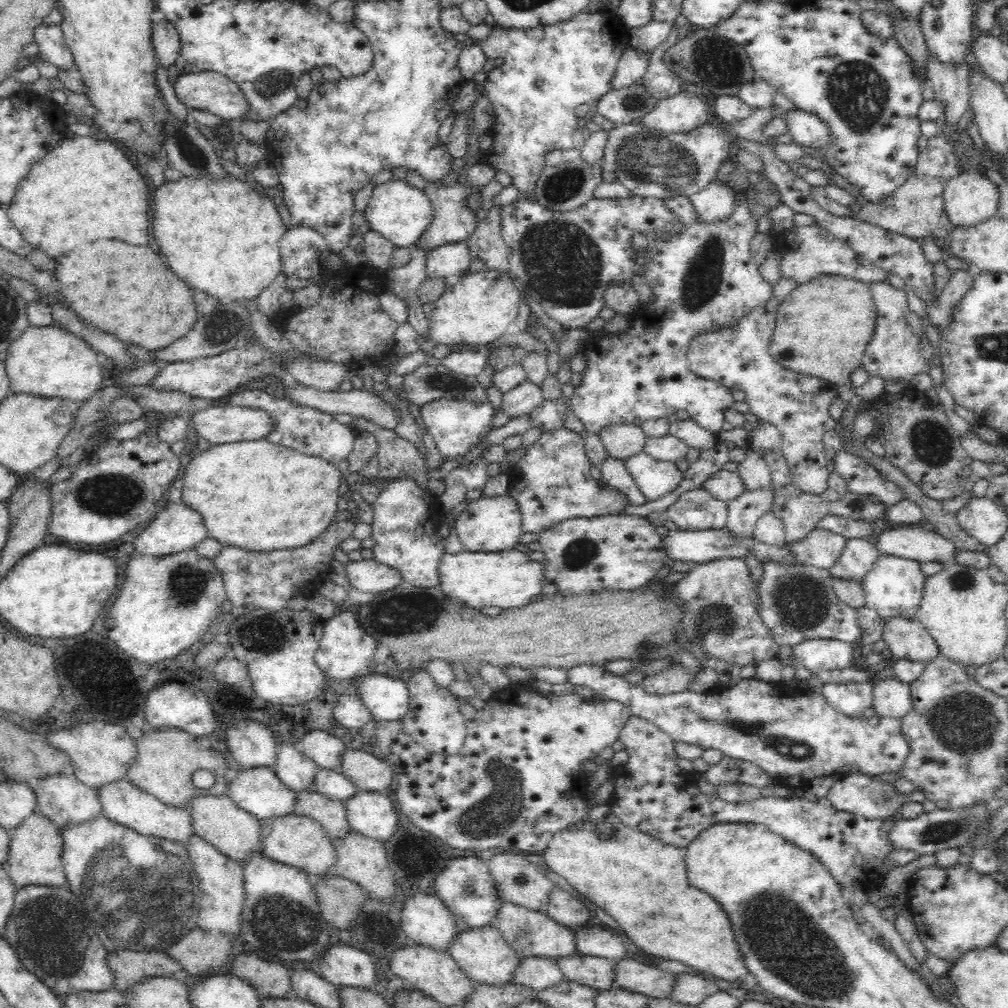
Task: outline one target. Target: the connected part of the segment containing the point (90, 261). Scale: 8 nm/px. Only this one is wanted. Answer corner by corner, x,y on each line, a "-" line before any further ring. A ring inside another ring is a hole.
100,240
80,252
72,250
66,256
52,258
52,262
60,295
75,314
92,326
114,334
118,340
155,351
186,336
197,320
199,310
194,306
190,288
148,246

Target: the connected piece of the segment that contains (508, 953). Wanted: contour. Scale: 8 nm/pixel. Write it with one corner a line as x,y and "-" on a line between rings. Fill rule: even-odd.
496,925
460,931
450,943
448,951
472,982
485,986
506,986
512,983
521,961
516,951
508,946

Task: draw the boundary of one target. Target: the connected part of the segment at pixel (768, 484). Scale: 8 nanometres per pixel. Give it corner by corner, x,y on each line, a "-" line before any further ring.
748,448
745,459
739,462
737,467
745,491
773,490
771,470
759,452

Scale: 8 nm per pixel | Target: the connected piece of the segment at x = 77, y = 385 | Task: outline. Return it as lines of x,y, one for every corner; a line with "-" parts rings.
51,324
29,325
6,352
4,369
10,381
10,394
70,399
80,403
89,399
103,380
102,360
92,347
84,339

